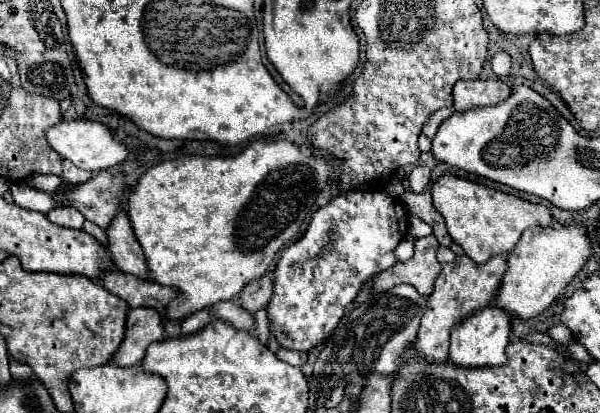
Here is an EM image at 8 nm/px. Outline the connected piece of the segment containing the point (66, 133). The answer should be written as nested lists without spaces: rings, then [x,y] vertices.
[[[63,121],[57,127],[51,127],[47,131],[49,145],[63,157],[73,161],[77,167],[85,171],[101,171],[107,167],[115,167],[123,163],[129,155],[129,149],[117,141],[111,133],[111,129],[97,121]]]

